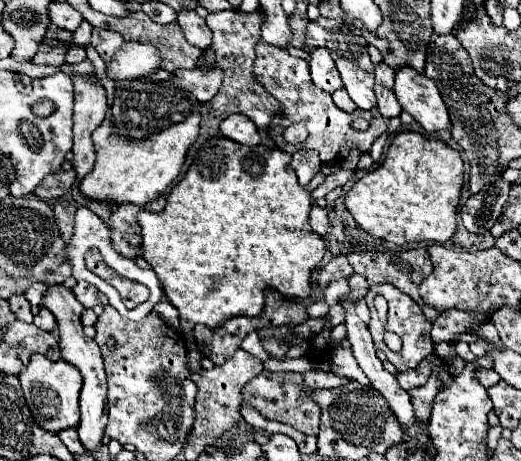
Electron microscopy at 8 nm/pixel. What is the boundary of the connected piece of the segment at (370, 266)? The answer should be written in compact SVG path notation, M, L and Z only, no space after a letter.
M418 248L418 250L408 250L408 252L352 252L346 256L350 266L354 268L354 272L358 272L360 276L364 276L368 280L370 286L374 284L392 284L396 286L400 292L408 294L414 302L418 302L418 306L422 308L424 316L432 322L436 320L436 316L440 316L440 312L436 312L436 308L428 308L422 300L420 300L420 294L418 294L418 286L422 284L424 278L430 276L432 272L432 262L430 262L430 256L424 248Z

